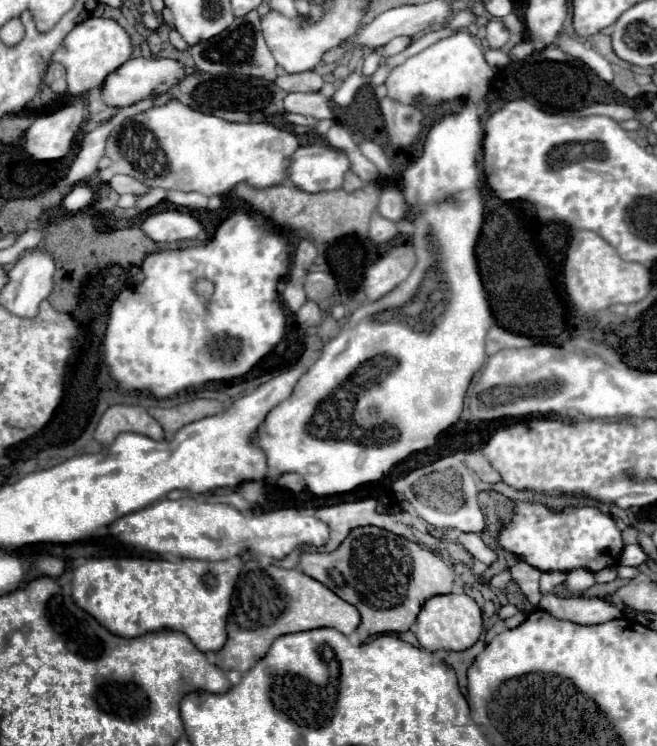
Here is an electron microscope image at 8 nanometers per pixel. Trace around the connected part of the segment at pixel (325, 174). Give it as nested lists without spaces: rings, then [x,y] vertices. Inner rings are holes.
[[[312,144],[296,150],[288,168],[288,180],[300,190],[316,194],[340,190],[348,170],[350,160],[344,152]]]

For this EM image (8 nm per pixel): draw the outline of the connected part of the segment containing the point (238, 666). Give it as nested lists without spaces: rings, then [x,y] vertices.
[[[250,560],[244,564],[232,594],[232,610],[226,624],[228,642],[216,652],[216,664],[222,670],[248,672],[264,654],[268,654],[270,644],[278,636],[314,628],[334,628],[350,636],[358,624],[360,612],[314,578],[300,570],[284,570],[274,564]]]

